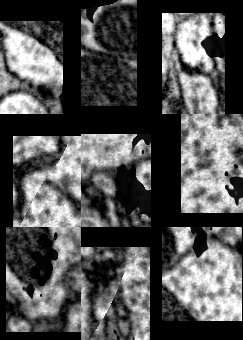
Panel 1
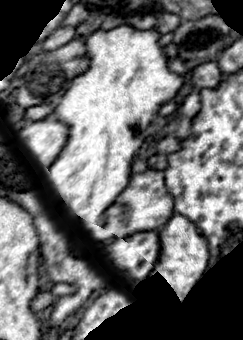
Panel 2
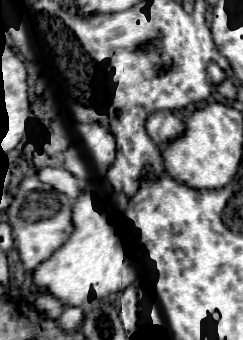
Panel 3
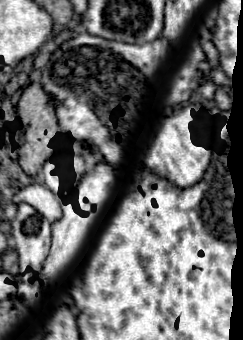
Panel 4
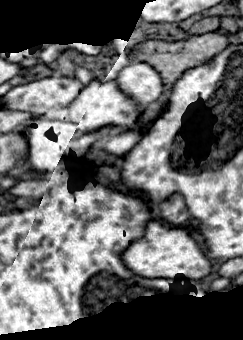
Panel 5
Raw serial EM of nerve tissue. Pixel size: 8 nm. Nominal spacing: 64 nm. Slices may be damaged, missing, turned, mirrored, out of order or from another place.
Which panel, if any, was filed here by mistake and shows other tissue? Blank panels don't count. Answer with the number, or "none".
none

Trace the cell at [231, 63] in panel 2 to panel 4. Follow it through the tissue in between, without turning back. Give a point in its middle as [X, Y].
[64, 334]

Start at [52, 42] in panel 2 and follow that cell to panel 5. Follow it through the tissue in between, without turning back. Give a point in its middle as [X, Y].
[48, 55]

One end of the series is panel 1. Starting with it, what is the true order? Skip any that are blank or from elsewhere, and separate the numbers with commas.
1, 5, 4, 3, 2

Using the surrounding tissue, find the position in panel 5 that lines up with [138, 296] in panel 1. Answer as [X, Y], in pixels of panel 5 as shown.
[10, 224]

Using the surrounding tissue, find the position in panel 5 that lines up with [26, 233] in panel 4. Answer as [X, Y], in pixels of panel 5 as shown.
[55, 85]

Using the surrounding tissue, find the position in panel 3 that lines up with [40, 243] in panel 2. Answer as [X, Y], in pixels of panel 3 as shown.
[133, 9]

